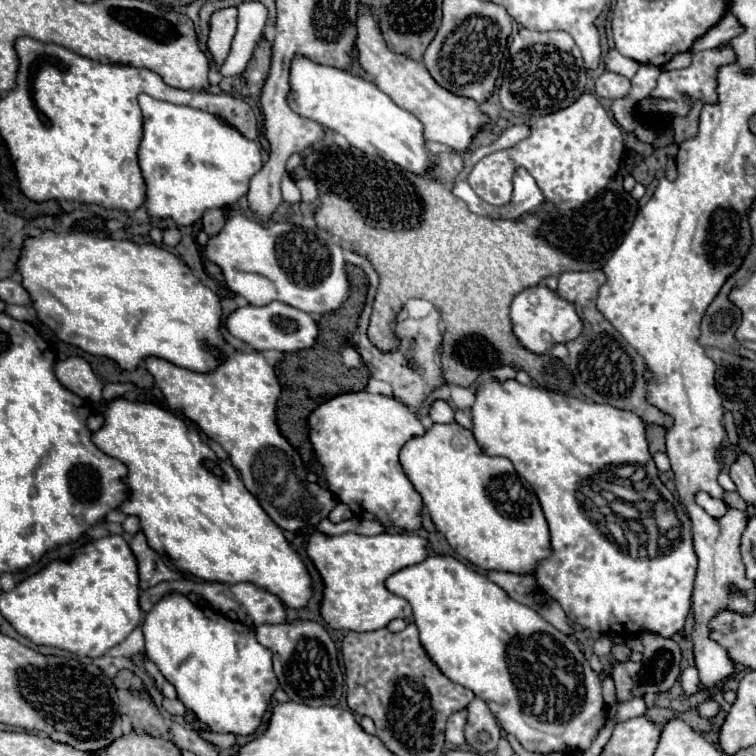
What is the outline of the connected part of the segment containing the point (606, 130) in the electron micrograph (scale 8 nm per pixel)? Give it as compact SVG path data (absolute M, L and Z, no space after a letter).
M588 92L568 108L532 122L530 134L514 148L482 158L468 174L468 182L482 200L502 206L511 200L515 170L524 166L534 176L548 204L560 210L570 210L582 206L606 188L610 178L618 172L622 152L624 140L620 128L612 122L596 96Z

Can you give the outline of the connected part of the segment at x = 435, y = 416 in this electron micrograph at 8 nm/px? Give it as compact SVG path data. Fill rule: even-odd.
M434 400L430 404L430 418L434 422L452 422L454 420L454 410L450 408L448 402L444 400Z

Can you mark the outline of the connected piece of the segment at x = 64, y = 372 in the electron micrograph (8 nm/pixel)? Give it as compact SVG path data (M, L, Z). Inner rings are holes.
M70 356L66 360L60 360L54 364L54 374L60 380L62 386L66 386L76 396L88 400L88 402L100 402L102 396L102 382L92 372L90 364L84 358Z

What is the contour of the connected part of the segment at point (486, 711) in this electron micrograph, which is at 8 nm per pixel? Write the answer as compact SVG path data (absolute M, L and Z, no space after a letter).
M474 698L468 704L468 724L466 724L466 742L478 752L492 752L500 740L500 726L484 700Z

